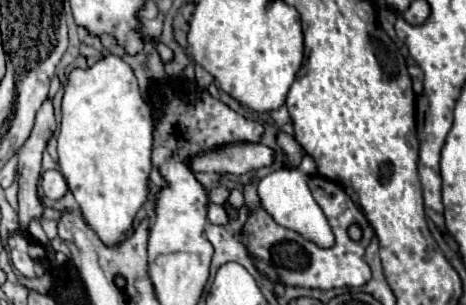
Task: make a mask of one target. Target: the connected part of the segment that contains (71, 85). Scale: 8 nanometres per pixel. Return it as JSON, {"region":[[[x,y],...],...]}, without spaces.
{"region":[[[113,54],[89,68],[75,68],[63,84],[59,166],[87,224],[105,244],[117,244],[147,200],[153,118],[131,66]]]}

